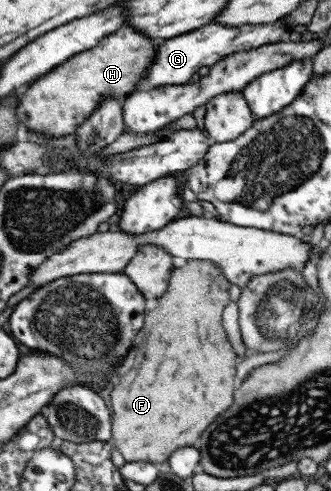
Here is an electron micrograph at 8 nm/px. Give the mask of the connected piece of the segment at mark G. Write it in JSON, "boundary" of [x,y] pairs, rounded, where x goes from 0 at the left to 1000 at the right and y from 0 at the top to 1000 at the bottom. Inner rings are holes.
{"boundary":[[[858,37],[834,45],[795,51],[680,53],[637,49],[547,69],[529,77],[508,77],[480,86],[459,136],[450,136],[444,157],[426,165],[414,183],[456,183],[505,173],[553,173],[577,167],[577,159],[610,134],[644,134],[662,120],[686,112],[782,98],[801,90],[858,81],[882,65],[873,47]]]}

